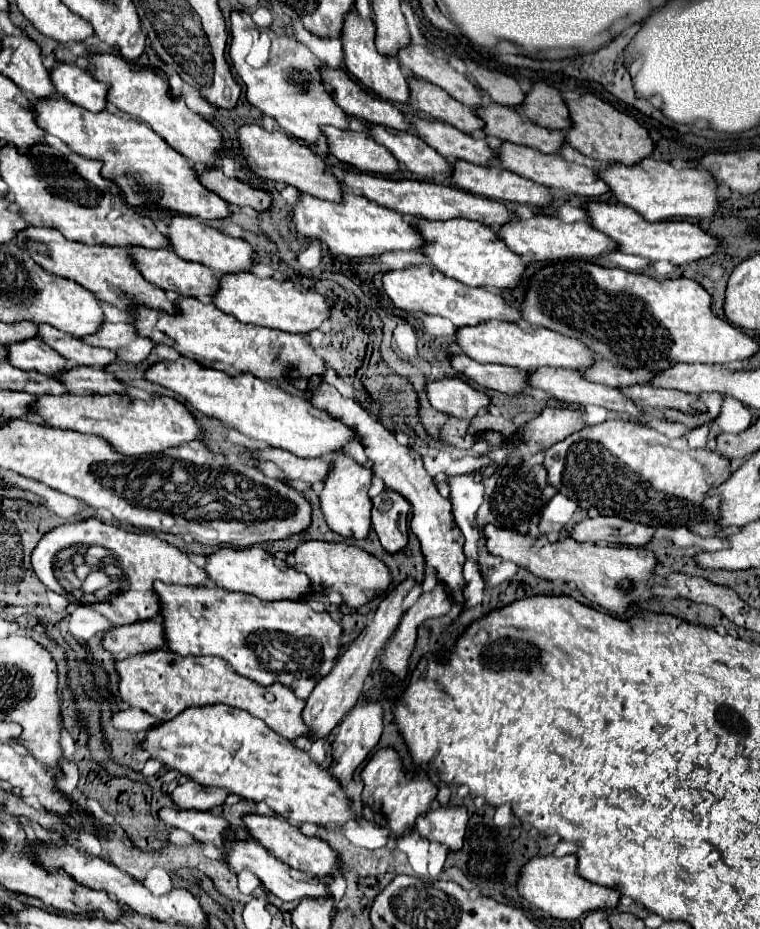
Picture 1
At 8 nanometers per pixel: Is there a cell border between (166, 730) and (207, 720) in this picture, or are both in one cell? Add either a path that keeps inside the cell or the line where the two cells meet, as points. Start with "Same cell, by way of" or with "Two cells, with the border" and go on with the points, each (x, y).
Same cell, by way of (167, 727), (196, 734)

